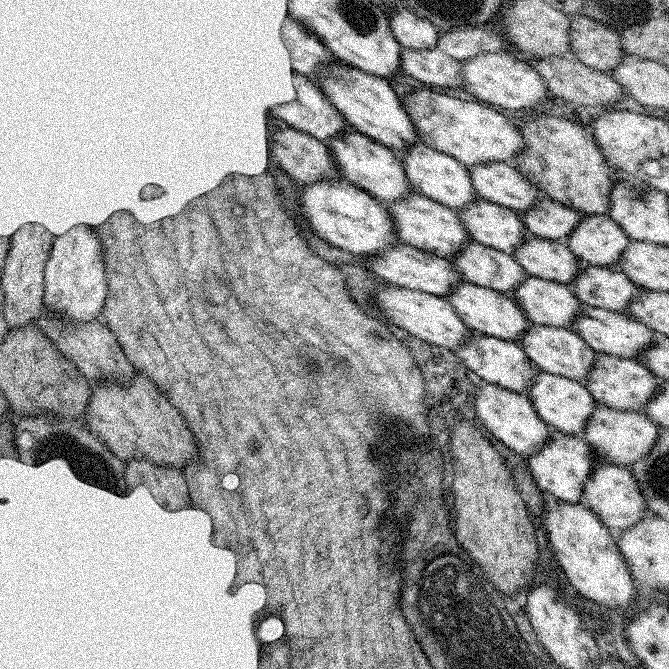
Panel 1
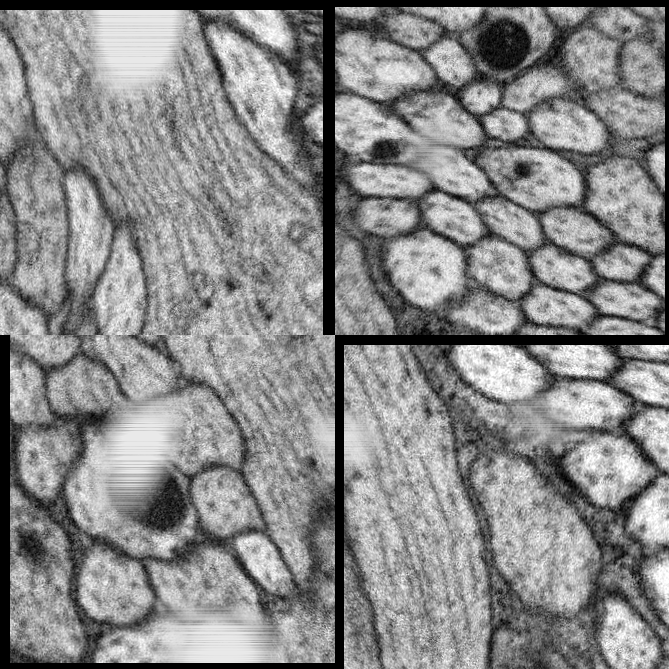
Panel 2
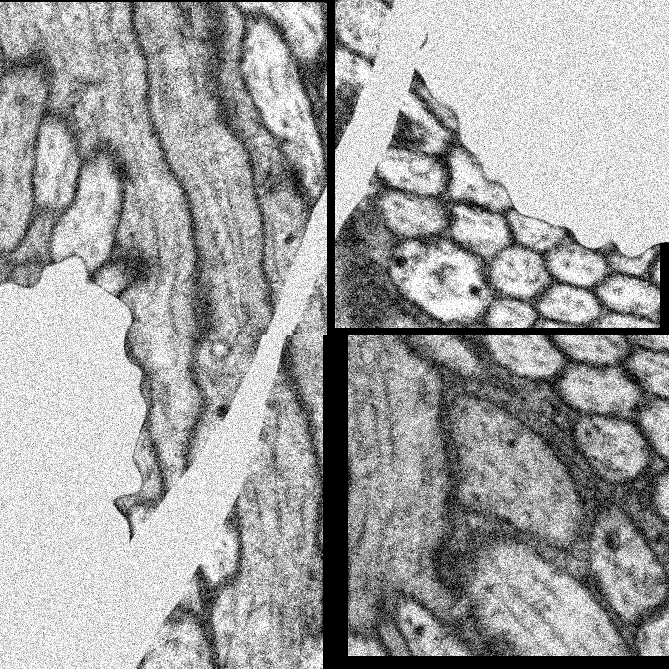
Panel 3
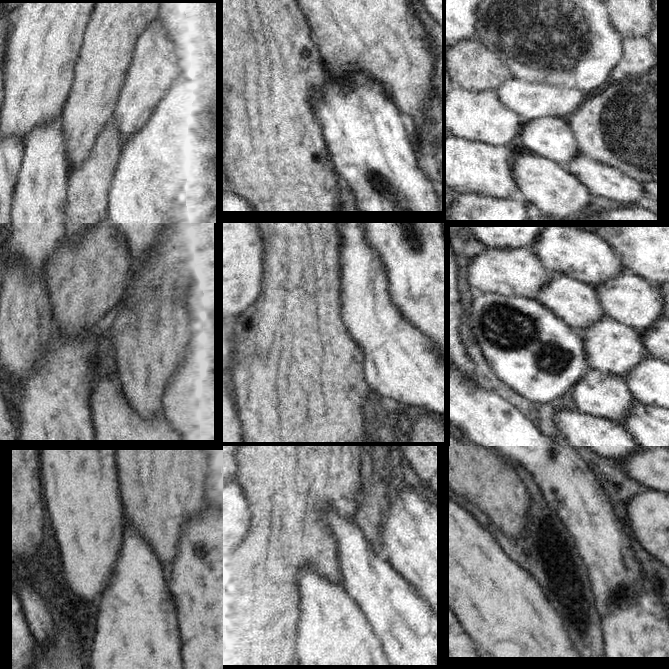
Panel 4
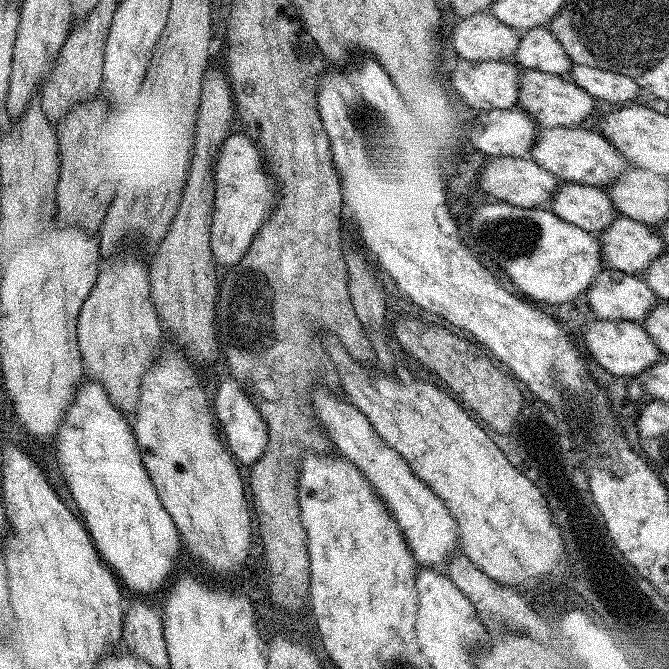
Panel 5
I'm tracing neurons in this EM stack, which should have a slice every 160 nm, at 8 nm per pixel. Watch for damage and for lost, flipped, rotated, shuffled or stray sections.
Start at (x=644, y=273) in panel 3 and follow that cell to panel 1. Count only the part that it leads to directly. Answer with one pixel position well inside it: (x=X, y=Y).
(x=547, y=219)

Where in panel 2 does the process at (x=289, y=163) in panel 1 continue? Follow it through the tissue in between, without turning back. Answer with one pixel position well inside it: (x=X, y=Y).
(x=391, y=217)

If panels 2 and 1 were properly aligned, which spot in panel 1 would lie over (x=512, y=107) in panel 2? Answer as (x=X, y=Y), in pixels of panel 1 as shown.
(x=465, y=59)

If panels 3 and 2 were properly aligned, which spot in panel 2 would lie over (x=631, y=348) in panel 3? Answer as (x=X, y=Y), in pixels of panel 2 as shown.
(x=649, y=367)

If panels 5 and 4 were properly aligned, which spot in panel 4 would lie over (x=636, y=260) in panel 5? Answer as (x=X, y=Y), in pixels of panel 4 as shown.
(x=639, y=369)

